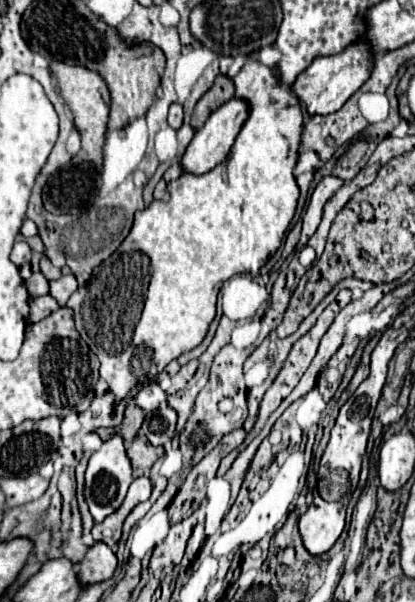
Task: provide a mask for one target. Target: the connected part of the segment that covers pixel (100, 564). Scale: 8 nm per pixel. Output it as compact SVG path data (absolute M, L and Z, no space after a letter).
M94 542L94 546L90 546L90 550L86 552L86 558L80 562L78 578L84 586L110 580L116 570L116 564L118 560L110 546L106 546L104 542Z

